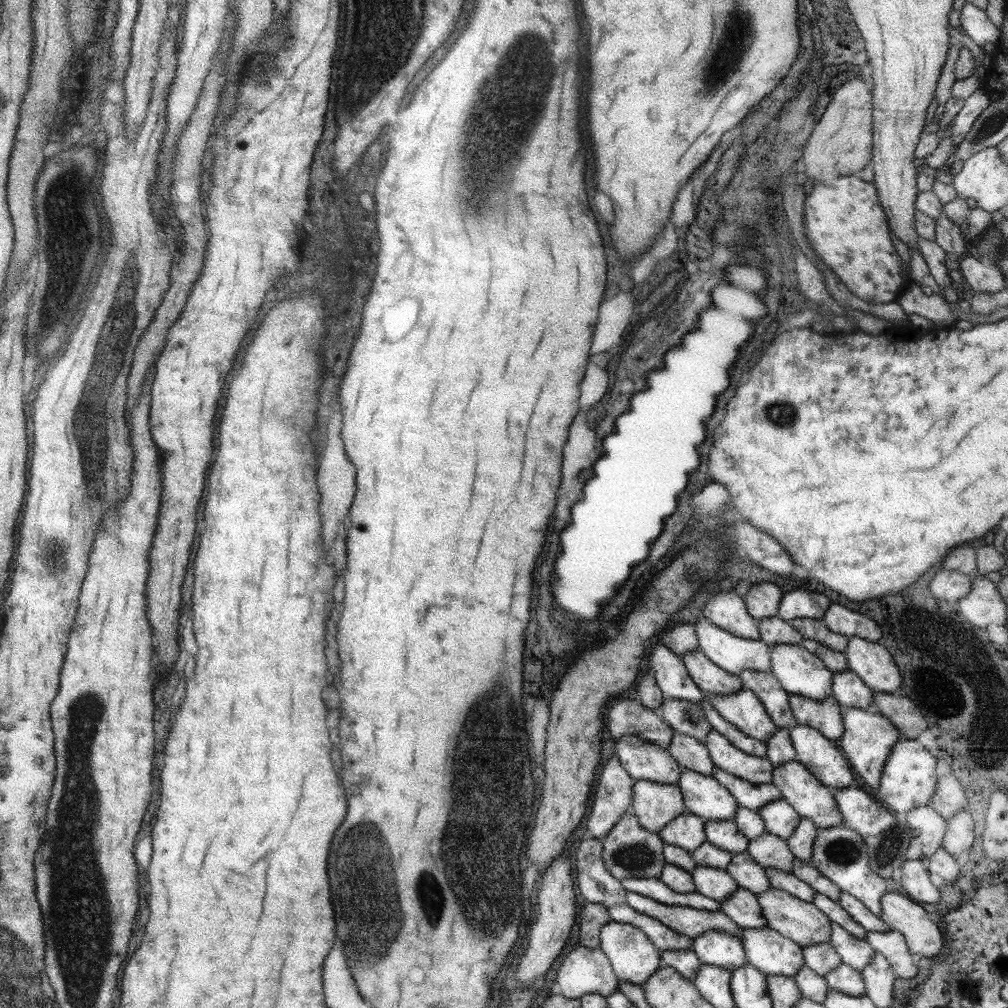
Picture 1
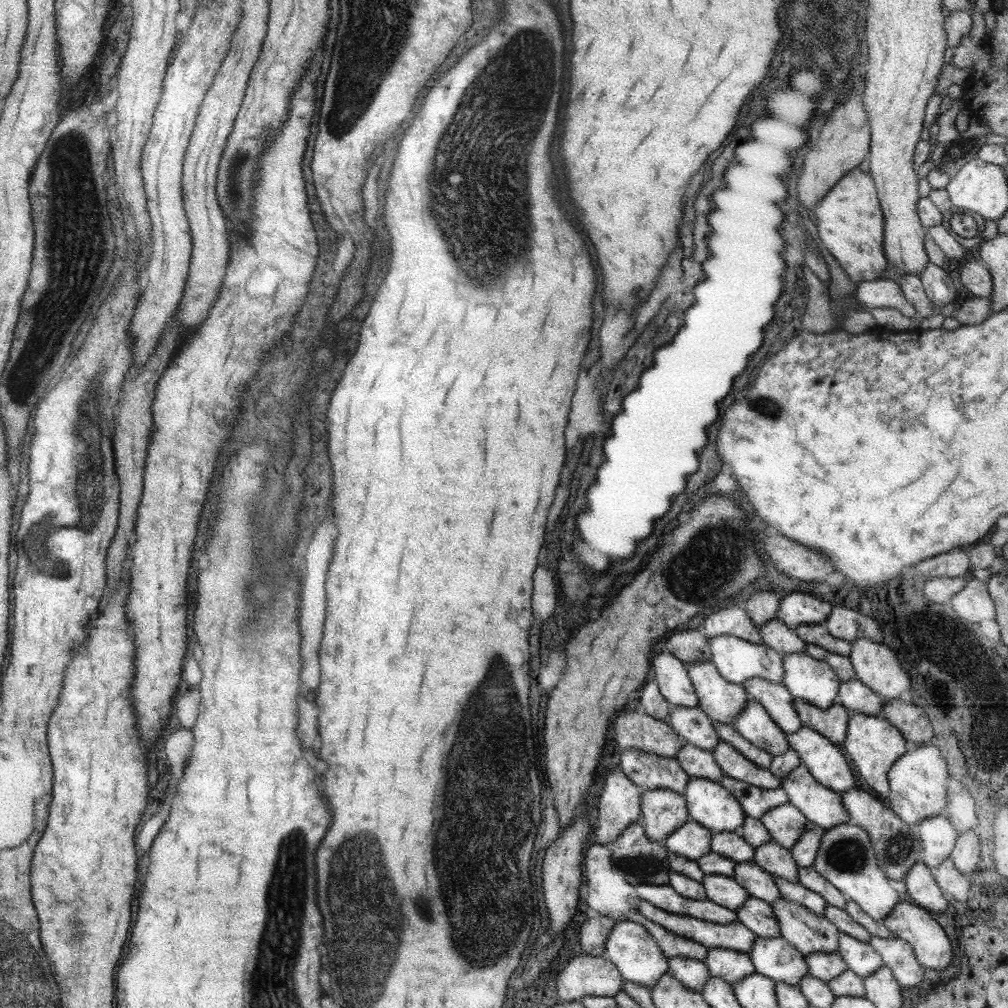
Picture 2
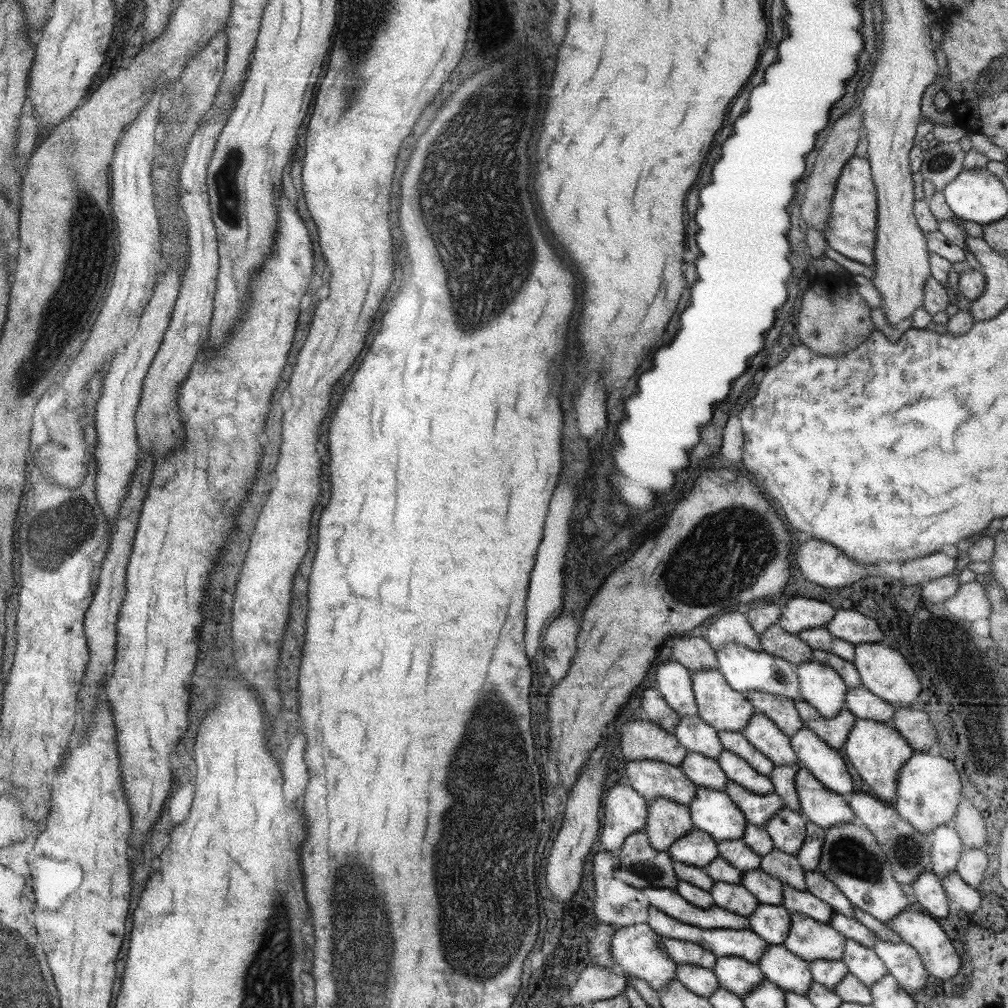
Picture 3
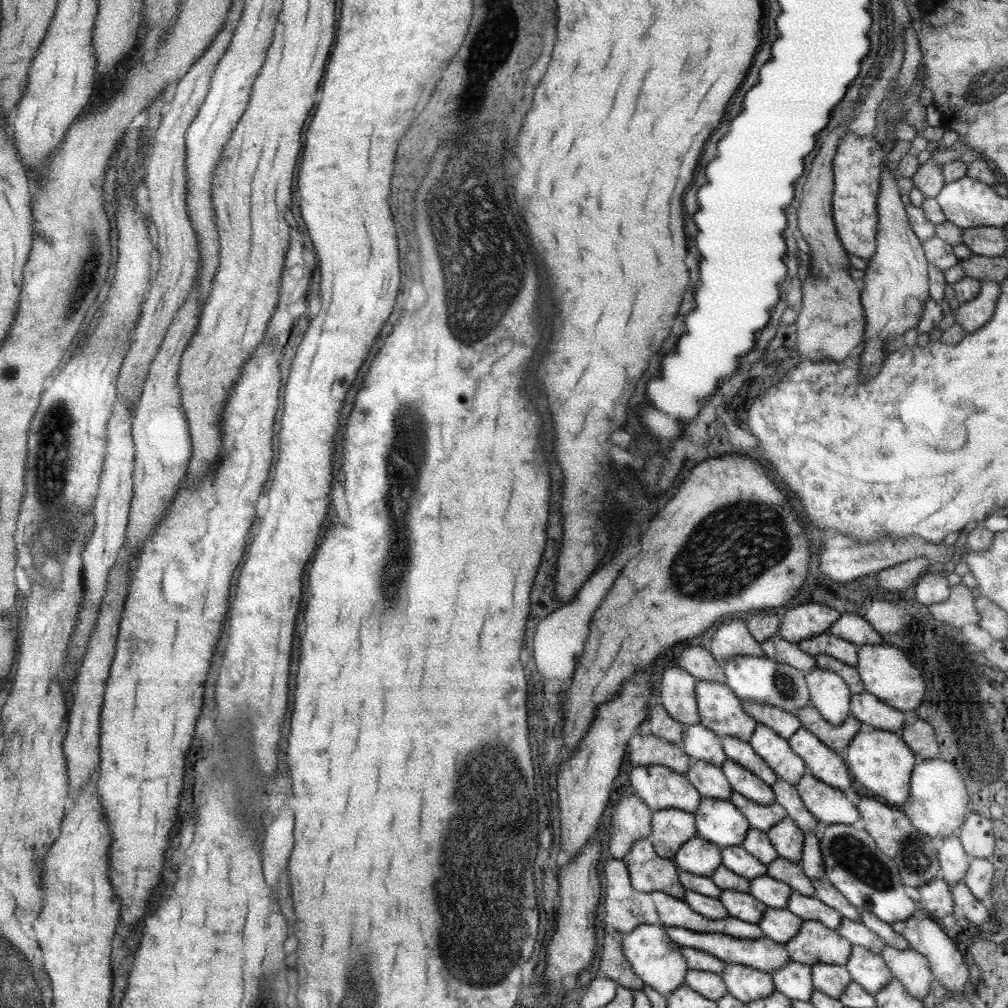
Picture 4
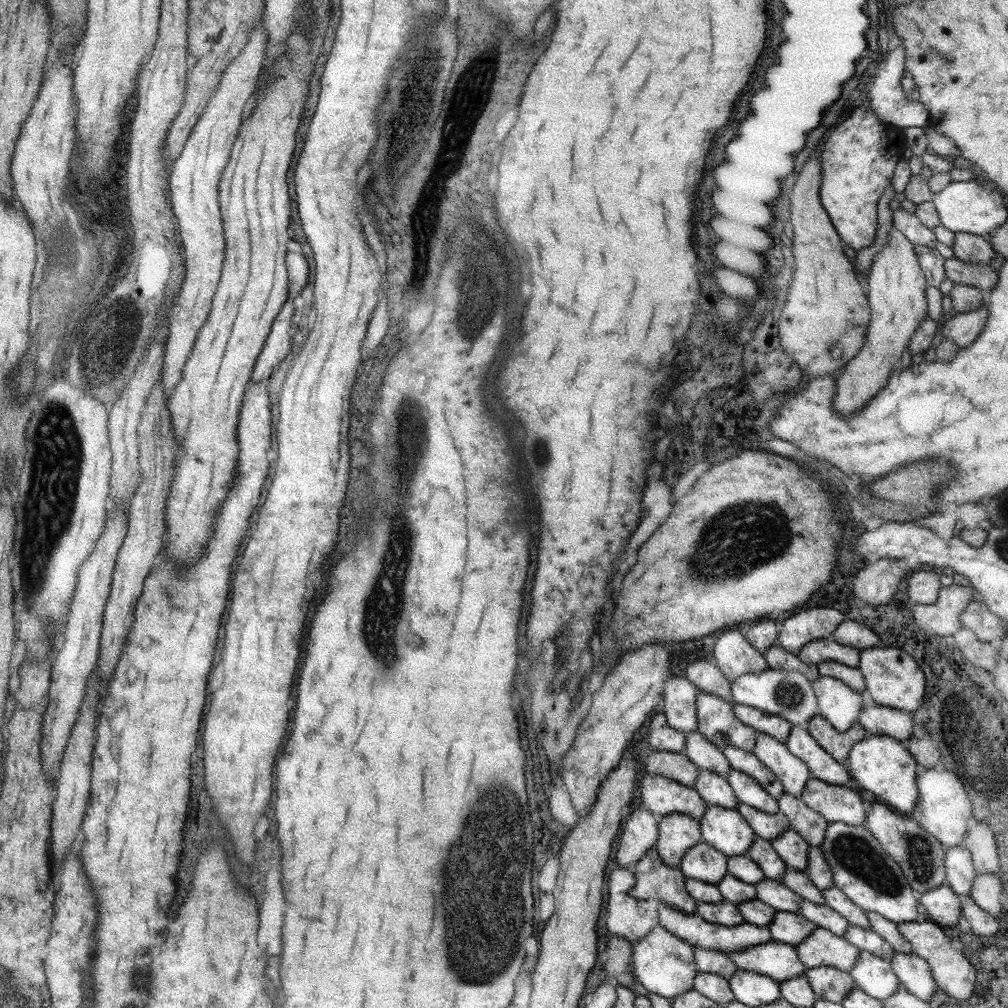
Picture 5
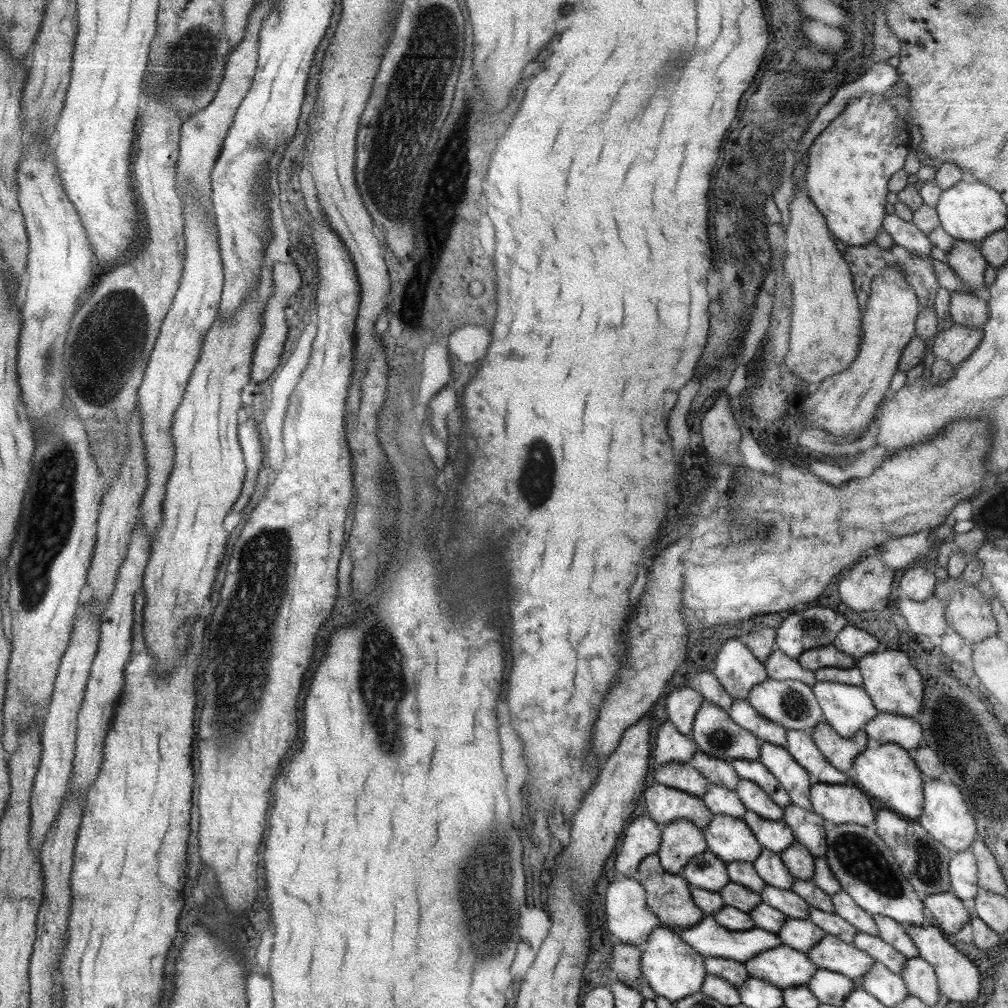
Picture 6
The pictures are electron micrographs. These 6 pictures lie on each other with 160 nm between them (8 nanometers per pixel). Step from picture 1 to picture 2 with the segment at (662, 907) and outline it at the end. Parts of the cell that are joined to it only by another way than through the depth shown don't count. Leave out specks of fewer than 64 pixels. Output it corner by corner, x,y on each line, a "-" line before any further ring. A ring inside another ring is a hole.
640,900
637,912
667,932
688,938
705,948
726,948
748,954
753,941
758,937
737,920
729,924
715,924
686,914
665,912
644,900

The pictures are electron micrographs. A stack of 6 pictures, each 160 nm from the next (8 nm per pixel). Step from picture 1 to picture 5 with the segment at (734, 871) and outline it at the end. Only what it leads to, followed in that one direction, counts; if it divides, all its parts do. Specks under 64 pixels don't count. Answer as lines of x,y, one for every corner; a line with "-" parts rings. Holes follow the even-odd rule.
763,877
763,880
755,884
755,888
756,899
767,906
776,911
798,913
802,898
796,892
789,890
782,882

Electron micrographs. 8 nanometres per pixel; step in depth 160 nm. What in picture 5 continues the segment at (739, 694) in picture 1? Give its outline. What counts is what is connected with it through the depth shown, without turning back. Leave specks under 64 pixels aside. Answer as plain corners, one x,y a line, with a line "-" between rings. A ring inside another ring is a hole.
759,733
752,753
777,777
785,793
801,799
803,787
811,777
810,772
807,765
793,756
784,743

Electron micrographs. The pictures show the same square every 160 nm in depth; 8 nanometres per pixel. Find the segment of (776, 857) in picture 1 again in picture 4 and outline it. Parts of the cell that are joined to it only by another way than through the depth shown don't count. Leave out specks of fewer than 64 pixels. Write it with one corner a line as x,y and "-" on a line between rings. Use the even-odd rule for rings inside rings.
778,856
771,864
766,866
765,874
785,883
791,890
803,896
813,897
815,894
812,880
804,875
797,862
791,862

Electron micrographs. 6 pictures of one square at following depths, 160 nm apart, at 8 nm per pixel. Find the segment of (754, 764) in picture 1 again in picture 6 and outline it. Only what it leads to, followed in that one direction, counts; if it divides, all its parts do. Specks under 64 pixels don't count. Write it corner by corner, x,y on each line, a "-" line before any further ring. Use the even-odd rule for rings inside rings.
741,778
734,791
746,810
754,812
765,820
782,820
784,810
775,805
769,796
750,780

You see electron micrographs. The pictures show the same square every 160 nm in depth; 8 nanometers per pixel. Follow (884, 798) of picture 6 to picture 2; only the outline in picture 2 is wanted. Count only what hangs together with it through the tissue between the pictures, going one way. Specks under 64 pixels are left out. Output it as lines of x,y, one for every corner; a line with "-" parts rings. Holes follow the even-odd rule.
850,713
846,735
841,744
845,756
853,761
857,774
865,780
865,784
871,786
871,790
875,790
877,796
888,798
890,790
887,771
905,752
905,740
899,730
882,715
867,716
861,713

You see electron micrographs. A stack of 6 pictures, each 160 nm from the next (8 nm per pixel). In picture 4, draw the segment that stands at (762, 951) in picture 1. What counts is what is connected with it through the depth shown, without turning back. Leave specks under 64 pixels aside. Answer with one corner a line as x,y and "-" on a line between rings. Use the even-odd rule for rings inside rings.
788,960
781,968
772,972
774,990
791,1000
807,1002
814,990
810,966

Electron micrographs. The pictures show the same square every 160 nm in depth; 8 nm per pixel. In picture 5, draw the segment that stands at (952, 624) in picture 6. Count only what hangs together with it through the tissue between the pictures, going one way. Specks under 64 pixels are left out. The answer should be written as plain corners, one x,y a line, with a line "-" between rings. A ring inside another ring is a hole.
969,601
958,619
961,628
971,630
981,642
1002,639
1007,632
1006,623
979,601

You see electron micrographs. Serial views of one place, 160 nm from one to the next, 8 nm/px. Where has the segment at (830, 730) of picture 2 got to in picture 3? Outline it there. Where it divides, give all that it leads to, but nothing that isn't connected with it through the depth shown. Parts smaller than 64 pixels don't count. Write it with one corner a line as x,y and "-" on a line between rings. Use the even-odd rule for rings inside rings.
795,700
794,707
801,718
803,727
811,730
829,748
837,750
844,746
849,731
853,729
856,718
845,708
833,718
823,718
810,704
803,700

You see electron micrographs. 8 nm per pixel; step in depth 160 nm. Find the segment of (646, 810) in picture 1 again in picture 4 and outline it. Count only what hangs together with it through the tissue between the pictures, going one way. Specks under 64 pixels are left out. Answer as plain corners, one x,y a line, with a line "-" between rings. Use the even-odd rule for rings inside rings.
675,808
652,811
651,832
647,838
657,856
672,859
681,845
696,835
693,813

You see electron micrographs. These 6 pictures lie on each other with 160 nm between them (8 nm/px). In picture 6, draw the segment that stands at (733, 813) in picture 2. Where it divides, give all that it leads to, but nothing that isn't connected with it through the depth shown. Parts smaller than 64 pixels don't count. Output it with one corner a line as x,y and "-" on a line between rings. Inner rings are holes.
713,814
702,831
708,851
724,863
736,860
752,863
762,849
749,827
739,818

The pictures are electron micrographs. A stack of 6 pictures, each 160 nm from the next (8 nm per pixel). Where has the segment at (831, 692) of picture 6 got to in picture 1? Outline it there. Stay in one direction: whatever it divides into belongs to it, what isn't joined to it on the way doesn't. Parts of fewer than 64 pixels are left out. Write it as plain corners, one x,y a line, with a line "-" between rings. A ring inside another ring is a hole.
770,645
771,674
789,695
811,700
827,699
831,695
833,674
821,659
800,645

